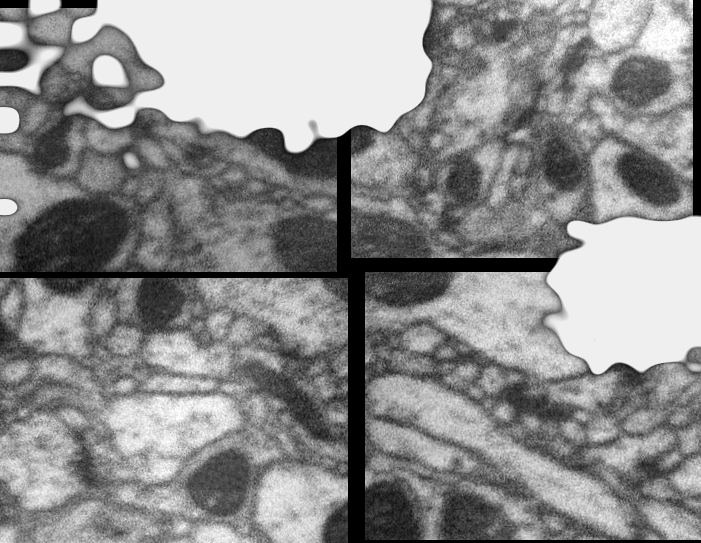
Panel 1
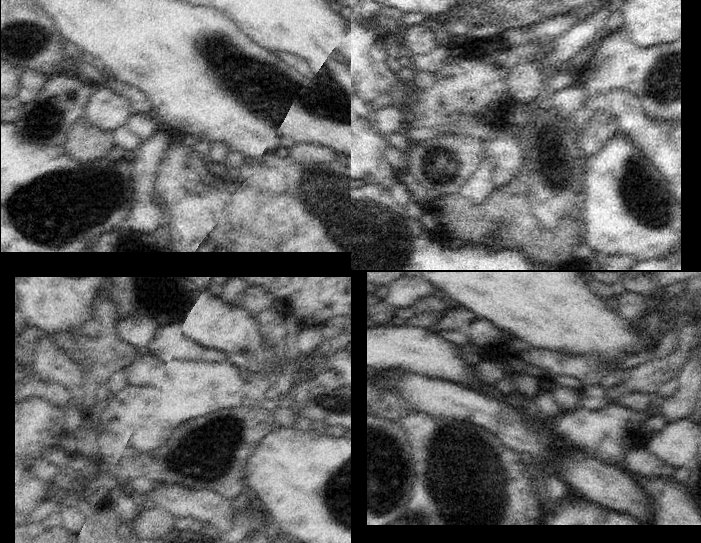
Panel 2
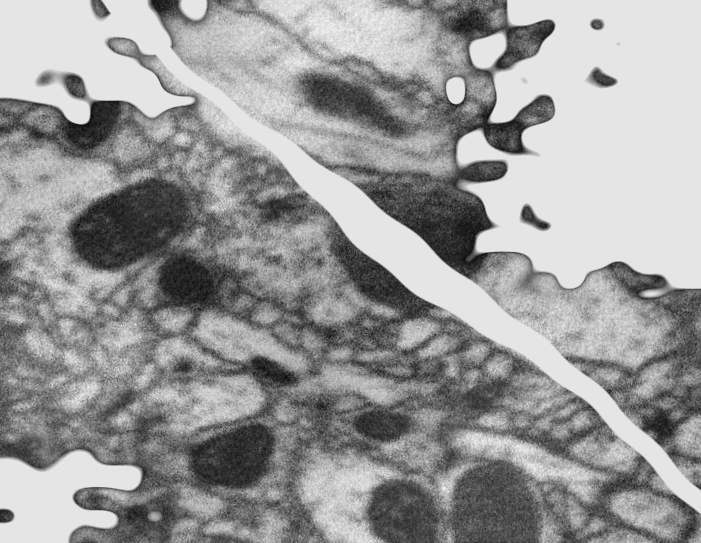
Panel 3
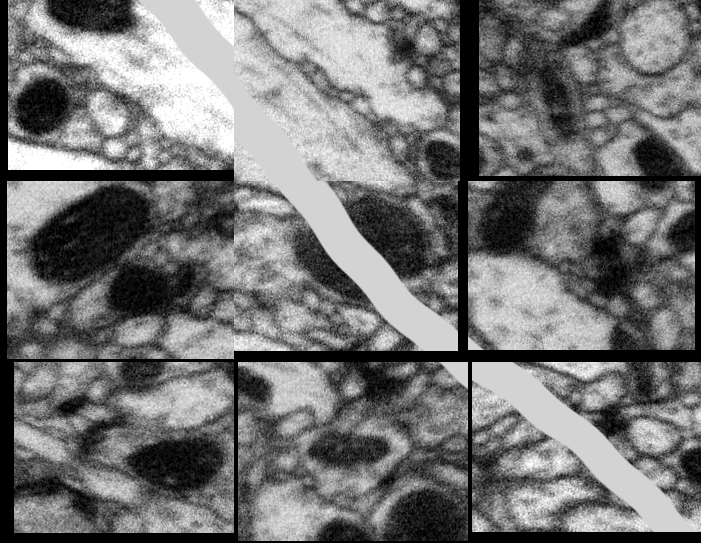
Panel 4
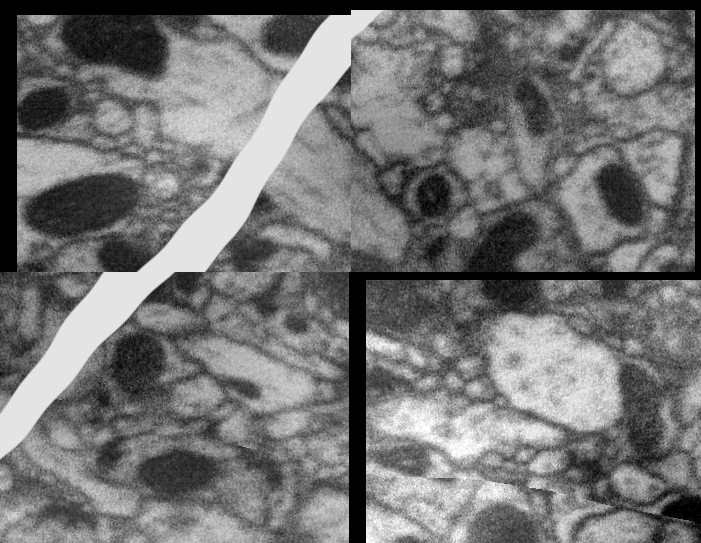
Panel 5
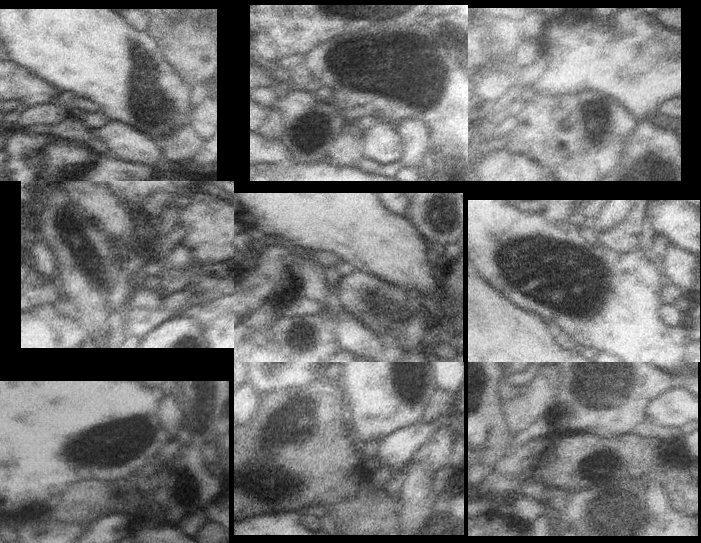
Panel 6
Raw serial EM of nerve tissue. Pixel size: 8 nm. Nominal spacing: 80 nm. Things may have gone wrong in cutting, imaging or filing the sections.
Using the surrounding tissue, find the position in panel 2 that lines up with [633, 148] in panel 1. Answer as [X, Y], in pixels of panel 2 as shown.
[645, 166]

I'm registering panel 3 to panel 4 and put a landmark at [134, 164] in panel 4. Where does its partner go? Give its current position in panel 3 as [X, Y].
[180, 168]

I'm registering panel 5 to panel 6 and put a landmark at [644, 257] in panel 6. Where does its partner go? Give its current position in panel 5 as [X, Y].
[415, 46]

